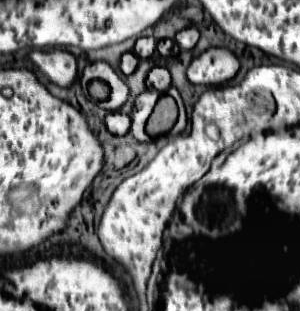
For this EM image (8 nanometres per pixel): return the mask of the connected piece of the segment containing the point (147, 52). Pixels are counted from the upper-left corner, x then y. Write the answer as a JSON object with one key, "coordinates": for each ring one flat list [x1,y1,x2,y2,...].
{"coordinates":[[140,37,140,39,136,41,134,53,136,53,136,57,140,57,140,59,150,59,152,53,154,53,154,49,156,49,156,39,154,39,154,37]]}

